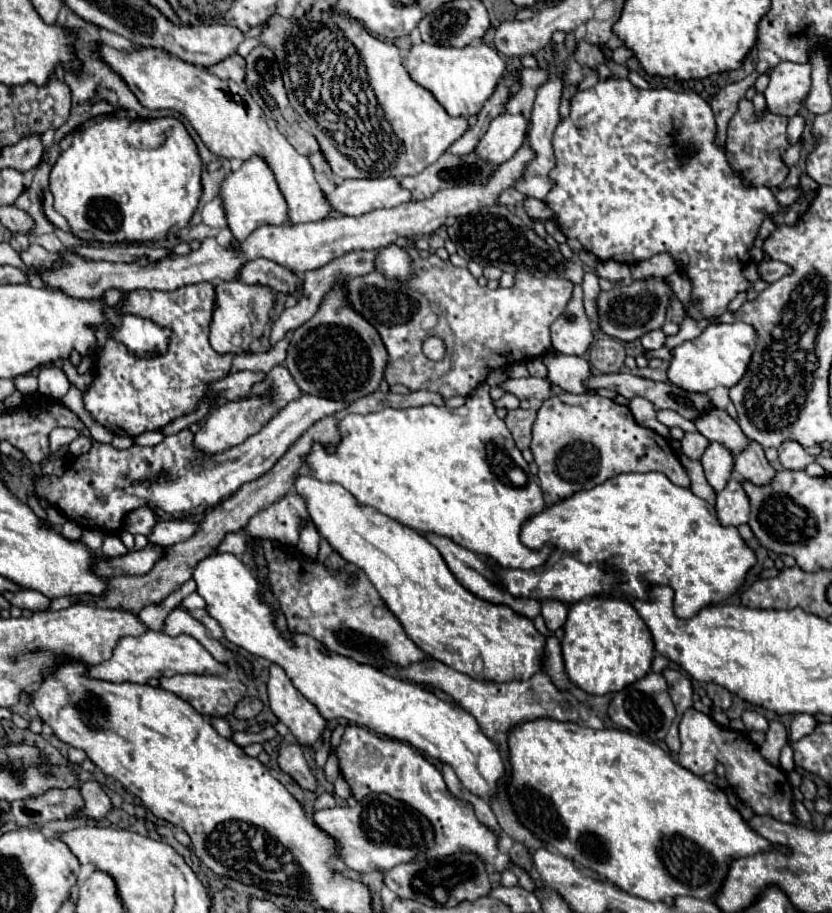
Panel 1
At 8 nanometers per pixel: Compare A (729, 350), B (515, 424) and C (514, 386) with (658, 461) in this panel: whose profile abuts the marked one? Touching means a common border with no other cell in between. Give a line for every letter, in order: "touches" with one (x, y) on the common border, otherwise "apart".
A: apart
B: touches (532, 427)
C: touches (546, 399)

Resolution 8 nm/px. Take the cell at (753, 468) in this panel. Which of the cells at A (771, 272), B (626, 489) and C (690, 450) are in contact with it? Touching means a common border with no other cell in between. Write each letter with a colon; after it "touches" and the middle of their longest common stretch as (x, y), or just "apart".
A: apart
B: apart
C: apart

